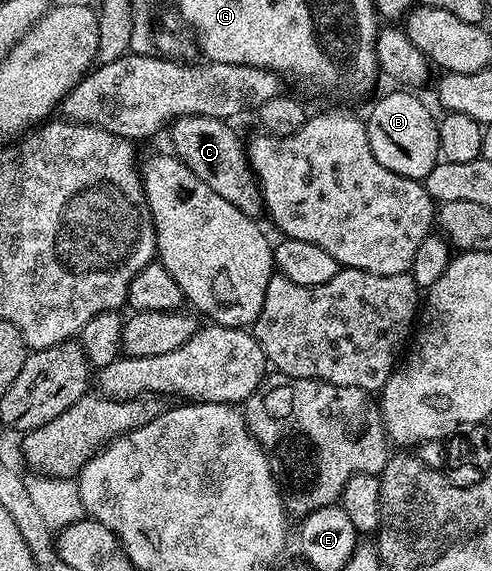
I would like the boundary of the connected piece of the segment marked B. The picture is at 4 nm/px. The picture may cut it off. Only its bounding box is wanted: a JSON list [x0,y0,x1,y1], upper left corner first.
[366,89,441,180]

